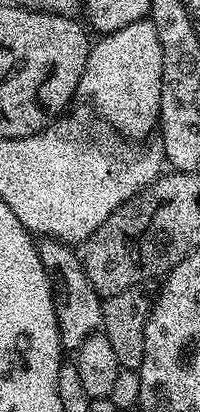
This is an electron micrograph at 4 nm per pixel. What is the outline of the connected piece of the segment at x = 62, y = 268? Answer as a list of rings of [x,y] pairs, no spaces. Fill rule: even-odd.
[[[45,237],[38,242],[41,263],[51,276],[51,290],[55,296],[55,314],[59,338],[64,350],[77,351],[94,333],[100,332],[103,323],[103,301],[86,277],[80,254],[66,241]]]

